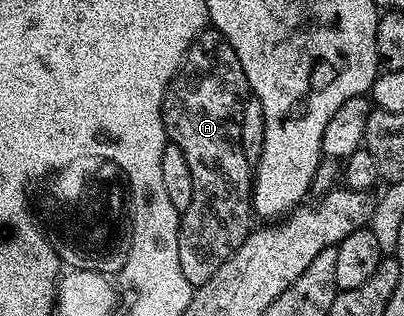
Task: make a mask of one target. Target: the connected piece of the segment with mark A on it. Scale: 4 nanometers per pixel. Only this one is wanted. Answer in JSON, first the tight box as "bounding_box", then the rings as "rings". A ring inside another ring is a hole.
{"bounding_box":[162,31,252,287],"rings":[[[203,31],[190,45],[182,67],[162,100],[169,144],[184,151],[192,171],[192,203],[181,210],[178,227],[180,271],[191,287],[208,283],[252,231],[252,161],[241,146],[242,108],[248,98],[244,67],[217,31]]]}

